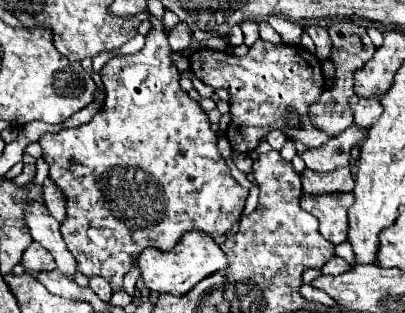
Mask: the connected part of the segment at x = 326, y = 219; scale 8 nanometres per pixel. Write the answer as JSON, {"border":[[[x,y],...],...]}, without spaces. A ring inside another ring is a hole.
{"border":[[[323,194],[323,198],[301,198],[301,208],[319,220],[319,232],[333,244],[347,240],[347,208],[353,194]]]}

